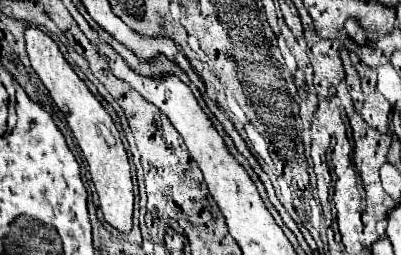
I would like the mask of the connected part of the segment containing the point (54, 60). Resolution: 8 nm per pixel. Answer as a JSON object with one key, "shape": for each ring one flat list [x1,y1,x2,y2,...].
{"shape":[[28,27,24,31,24,39,26,39,26,51,30,57,32,69,38,73,38,77,46,85,46,89,48,89,50,97,54,99,54,103,58,105,58,109,64,113,66,123,72,129,82,153,84,153,92,183,100,197,100,209,102,209,104,219,112,227,116,227,120,233,128,233,132,229,132,205,134,205,132,175,130,175,127,151,110,115,98,103,98,99,90,93,90,89,84,85,84,81,74,73,74,69,68,65,68,61,60,53,58,45,44,31,40,31,36,27]]}

